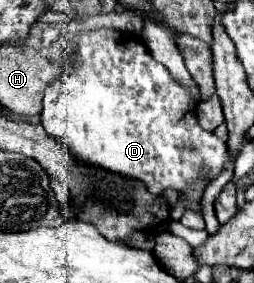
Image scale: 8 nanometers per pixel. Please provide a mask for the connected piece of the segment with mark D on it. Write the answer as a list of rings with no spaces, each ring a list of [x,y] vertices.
[[[116,29],[82,33],[78,39],[76,61],[76,71],[52,81],[50,89],[46,89],[40,115],[44,131],[58,139],[72,159],[116,175],[134,177],[142,181],[152,195],[160,195],[168,187],[182,191],[198,181],[202,173],[218,177],[226,163],[226,141],[198,125],[196,101],[170,77],[168,69],[148,53],[140,39]]]

